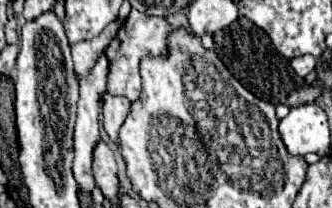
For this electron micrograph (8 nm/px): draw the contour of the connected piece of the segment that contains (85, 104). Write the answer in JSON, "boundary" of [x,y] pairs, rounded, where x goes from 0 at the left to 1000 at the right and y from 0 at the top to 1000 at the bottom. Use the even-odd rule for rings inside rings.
{"boundary":[[[304,260],[274,327],[262,365],[244,375],[244,462],[232,490],[232,596],[226,596],[226,769],[220,769],[220,837],[250,923],[274,923],[286,904],[286,865],[274,837],[274,721],[286,712],[286,683],[298,683],[298,538],[310,452],[322,442],[322,356],[328,356],[328,279],[322,260]]]}

